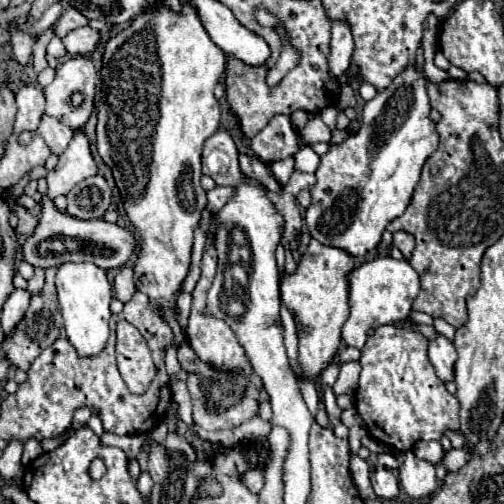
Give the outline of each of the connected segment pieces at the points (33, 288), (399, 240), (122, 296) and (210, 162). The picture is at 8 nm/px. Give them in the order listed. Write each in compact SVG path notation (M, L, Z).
M35 269L35 275L27 281L29 285L27 285L27 291L31 293L31 295L35 295L35 293L39 293L41 291L41 287L43 287L43 269Z
M397 231L397 233L393 233L393 245L403 253L405 259L409 259L415 249L415 239L405 231Z
M125 265L119 273L117 273L117 277L115 277L115 283L113 283L113 287L115 287L115 297L119 299L119 301L123 301L123 303L127 303L129 299L131 299L131 295L135 293L135 285L133 285L133 271L131 271L131 267L129 265Z
M219 129L205 141L201 162L202 173L214 177L216 184L235 187L241 181L237 157L239 157L239 153L237 153L237 147L235 147L231 135L227 131Z

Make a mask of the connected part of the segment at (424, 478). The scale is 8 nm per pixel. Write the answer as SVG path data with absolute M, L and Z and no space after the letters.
M401 451L395 457L399 461L401 489L409 497L413 497L413 499L431 497L439 489L437 475L435 475L435 465L415 457L413 451Z

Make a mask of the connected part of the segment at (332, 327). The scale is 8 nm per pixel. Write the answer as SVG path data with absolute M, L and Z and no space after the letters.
M311 239L305 253L301 255L301 261L297 263L295 273L287 273L287 271L279 273L281 301L293 313L295 321L303 327L303 333L299 335L299 351L297 351L299 367L297 367L297 371L293 371L295 379L307 377L313 383L317 383L319 375L333 363L333 359L341 347L341 327L343 327L345 319L349 317L347 273L355 265L373 259L375 253L377 251L355 259L341 249L327 247L327 245L321 245L319 241Z

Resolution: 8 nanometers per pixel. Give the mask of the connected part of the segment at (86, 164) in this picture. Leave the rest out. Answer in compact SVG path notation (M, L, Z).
M83 133L73 135L67 151L61 155L57 167L47 173L47 197L53 201L59 195L67 195L79 181L97 175L99 169L93 161L89 141Z

